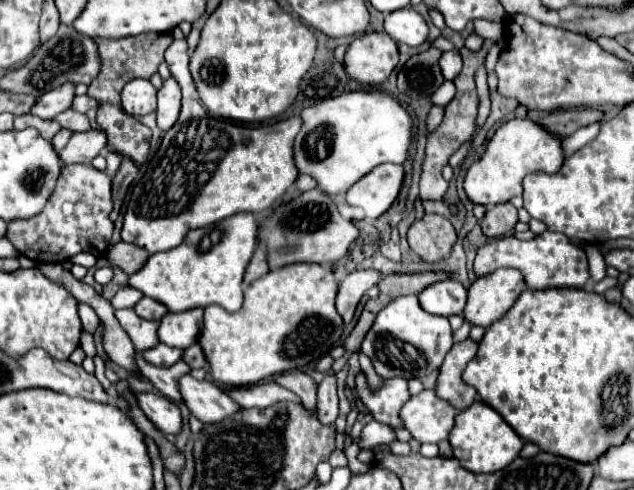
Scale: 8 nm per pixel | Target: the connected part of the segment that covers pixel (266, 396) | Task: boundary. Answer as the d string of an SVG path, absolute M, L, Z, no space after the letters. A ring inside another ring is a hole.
M269 380L269 382L261 382L255 384L251 388L239 388L239 390L231 390L229 396L241 406L241 408L269 408L277 402L283 400L297 400L297 394L293 394L291 390L283 388L281 384Z

